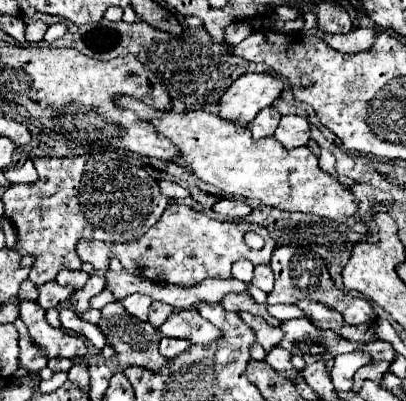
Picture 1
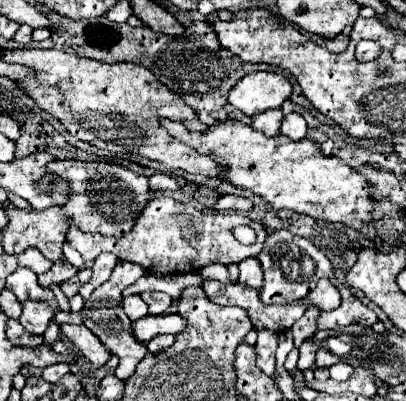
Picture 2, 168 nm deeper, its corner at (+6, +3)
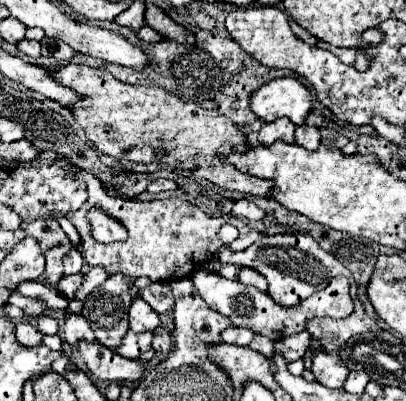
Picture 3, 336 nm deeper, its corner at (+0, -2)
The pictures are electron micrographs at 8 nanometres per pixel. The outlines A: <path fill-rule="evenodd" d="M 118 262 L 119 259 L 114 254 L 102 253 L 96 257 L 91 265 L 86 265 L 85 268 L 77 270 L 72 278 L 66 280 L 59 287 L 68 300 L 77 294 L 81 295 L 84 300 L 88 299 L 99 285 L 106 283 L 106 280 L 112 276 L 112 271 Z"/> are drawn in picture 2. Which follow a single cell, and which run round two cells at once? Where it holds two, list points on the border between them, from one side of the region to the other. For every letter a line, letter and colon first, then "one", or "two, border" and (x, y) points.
A: two, border (90, 265), (92, 272), (79, 288), (79, 293)

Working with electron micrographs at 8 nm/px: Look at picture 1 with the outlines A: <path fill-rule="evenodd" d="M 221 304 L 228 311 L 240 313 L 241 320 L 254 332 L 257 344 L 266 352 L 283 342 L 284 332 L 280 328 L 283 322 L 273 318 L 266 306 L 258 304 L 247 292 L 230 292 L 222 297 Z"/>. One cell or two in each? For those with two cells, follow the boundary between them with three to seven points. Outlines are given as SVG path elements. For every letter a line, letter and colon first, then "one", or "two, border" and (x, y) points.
A: two, border (240, 313), (243, 310), (255, 315), (261, 315), (271, 324), (279, 327)

